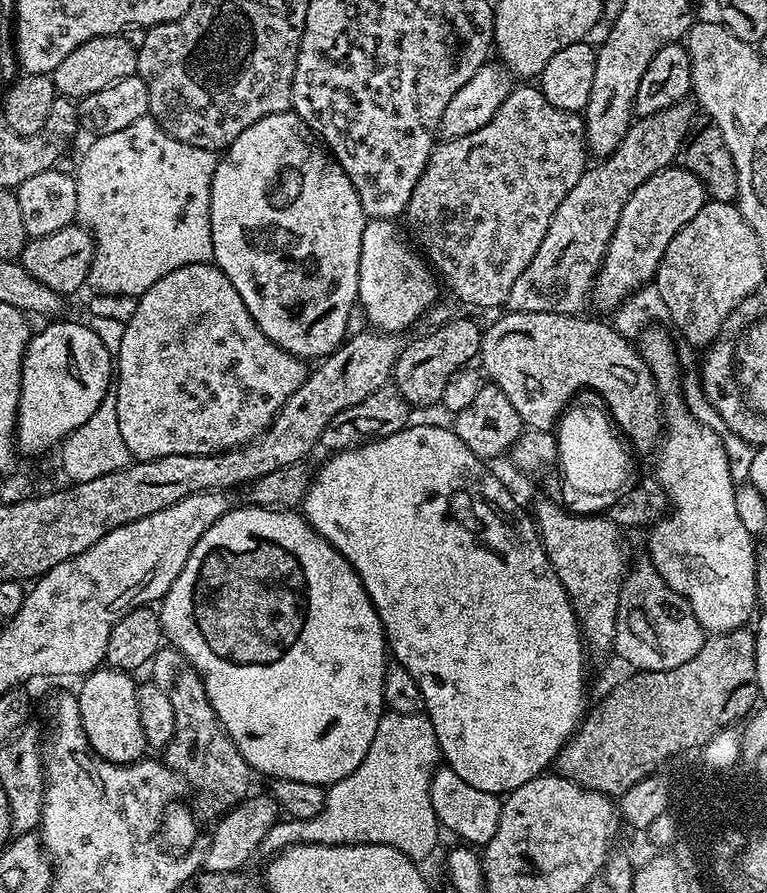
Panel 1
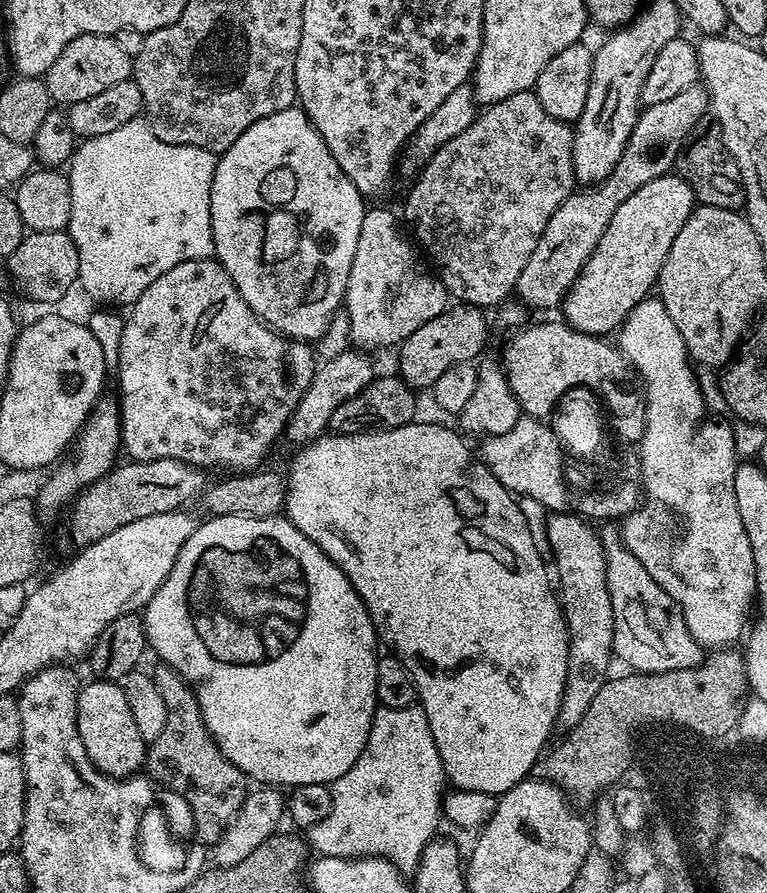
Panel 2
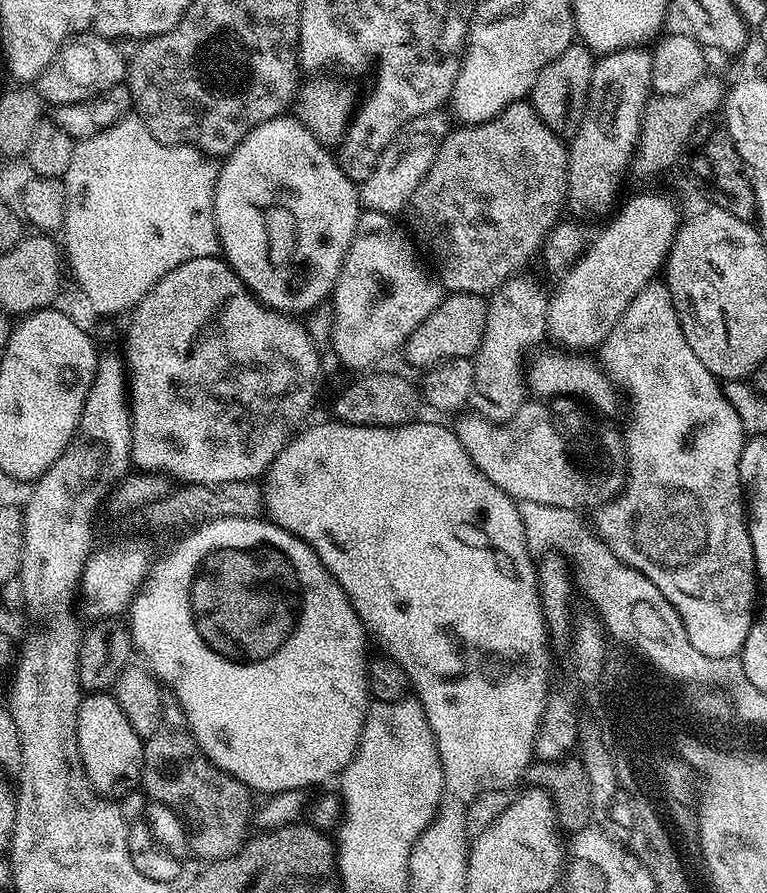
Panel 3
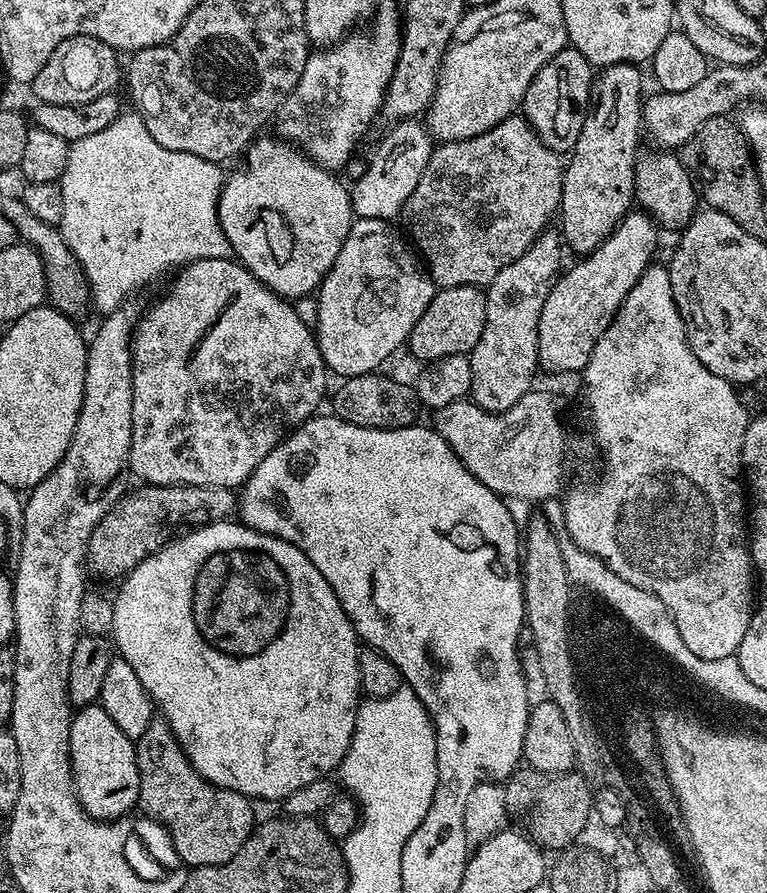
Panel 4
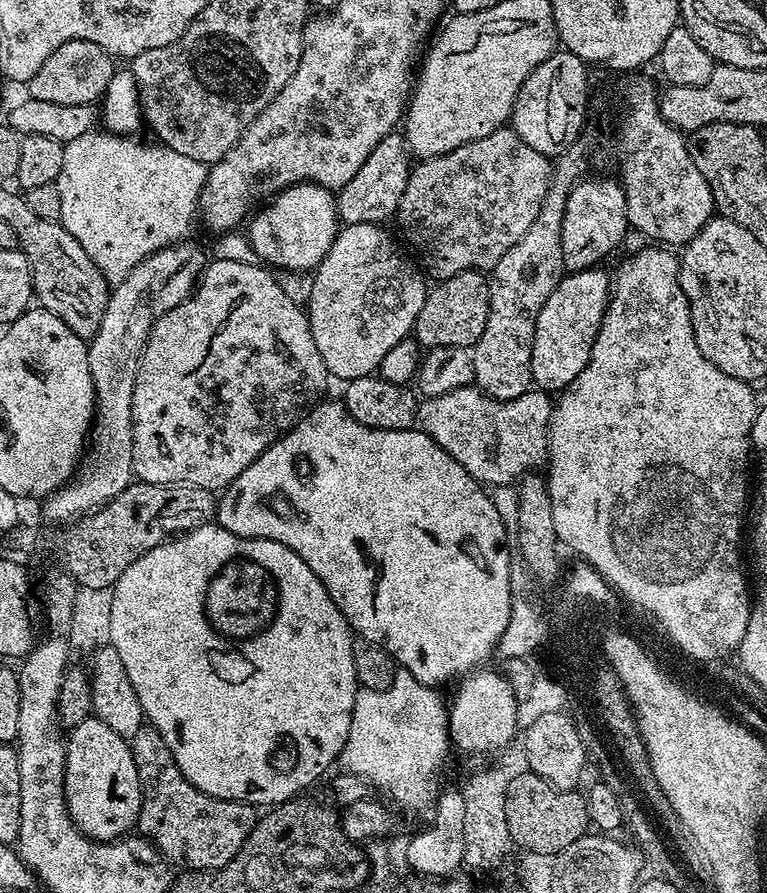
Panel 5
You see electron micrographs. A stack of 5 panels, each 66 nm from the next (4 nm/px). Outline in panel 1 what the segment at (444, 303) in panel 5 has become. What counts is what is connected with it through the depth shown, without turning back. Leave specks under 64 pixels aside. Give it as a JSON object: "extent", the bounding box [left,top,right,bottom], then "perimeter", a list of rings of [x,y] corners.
{"extent":[391,318,481,408],"perimeter":[[[449,318],[445,324],[437,324],[425,336],[403,345],[396,366],[392,369],[391,379],[396,389],[406,398],[410,406],[416,404],[420,408],[428,408],[440,404],[442,390],[446,390],[446,382],[450,382],[450,374],[460,368],[471,365],[480,354],[481,325],[472,320],[456,320]]]}

